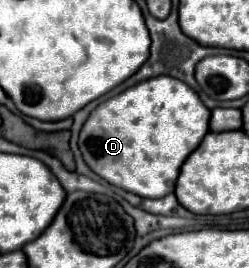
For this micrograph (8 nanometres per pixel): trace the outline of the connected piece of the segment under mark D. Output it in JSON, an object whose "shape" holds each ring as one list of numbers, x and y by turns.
{"shape":[[157,76,101,102,83,124,79,150,87,166,109,184,141,198,171,194,185,158,209,132,209,108,193,88,171,76]]}

